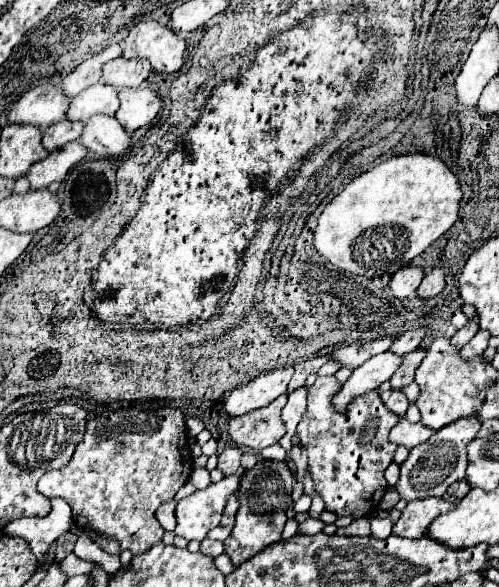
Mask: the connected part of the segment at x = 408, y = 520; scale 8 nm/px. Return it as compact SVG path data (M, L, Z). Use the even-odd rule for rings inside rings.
M425 497L407 503L399 521L393 525L393 535L417 539L425 535L425 527L443 511L451 511L455 505L441 497Z

